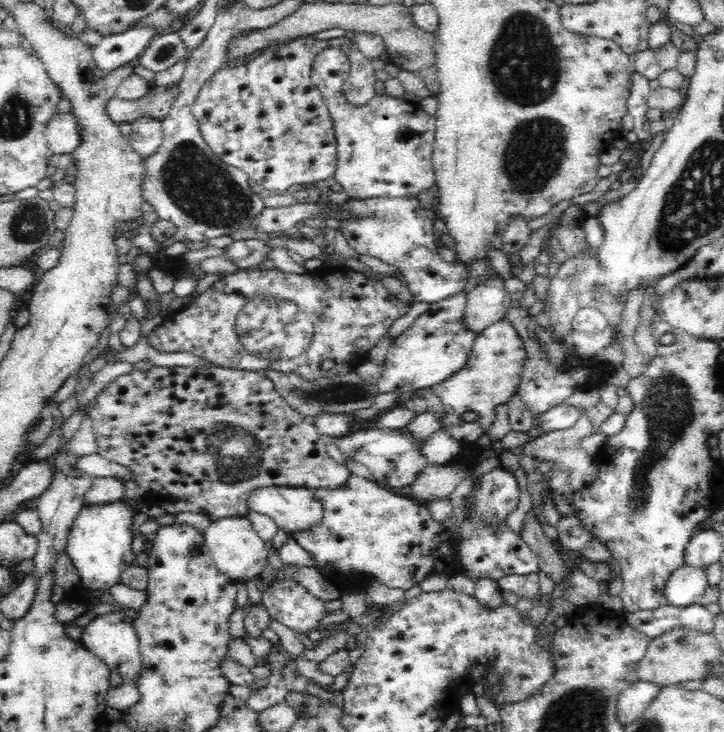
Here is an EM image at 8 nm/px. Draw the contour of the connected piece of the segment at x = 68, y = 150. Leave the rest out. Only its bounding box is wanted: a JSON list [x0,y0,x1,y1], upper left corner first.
[46,113,82,154]

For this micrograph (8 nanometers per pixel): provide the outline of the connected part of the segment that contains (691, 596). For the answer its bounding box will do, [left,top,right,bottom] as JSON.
[664,563,708,608]

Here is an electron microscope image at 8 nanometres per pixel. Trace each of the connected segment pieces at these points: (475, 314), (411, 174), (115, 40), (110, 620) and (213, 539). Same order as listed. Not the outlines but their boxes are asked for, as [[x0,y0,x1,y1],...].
[[464,268,513,336],[311,48,437,200],[91,26,157,74],[81,610,142,684],[203,516,267,583]]

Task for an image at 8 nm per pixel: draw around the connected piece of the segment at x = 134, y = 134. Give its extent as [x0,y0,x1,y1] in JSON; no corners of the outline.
[129,116,163,160]

